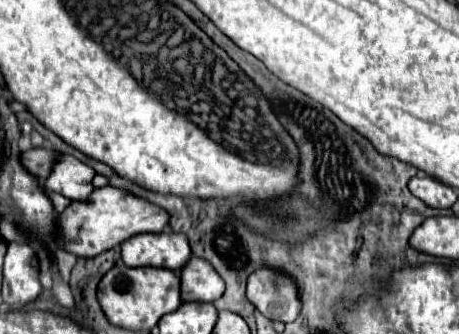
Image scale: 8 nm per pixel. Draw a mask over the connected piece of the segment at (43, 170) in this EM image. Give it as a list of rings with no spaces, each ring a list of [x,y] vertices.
[[[28,149],[28,151],[22,151],[20,153],[20,163],[24,165],[26,171],[30,171],[40,183],[46,181],[46,177],[50,175],[52,171],[52,165],[56,161],[58,153],[56,151],[50,151],[50,149]]]

